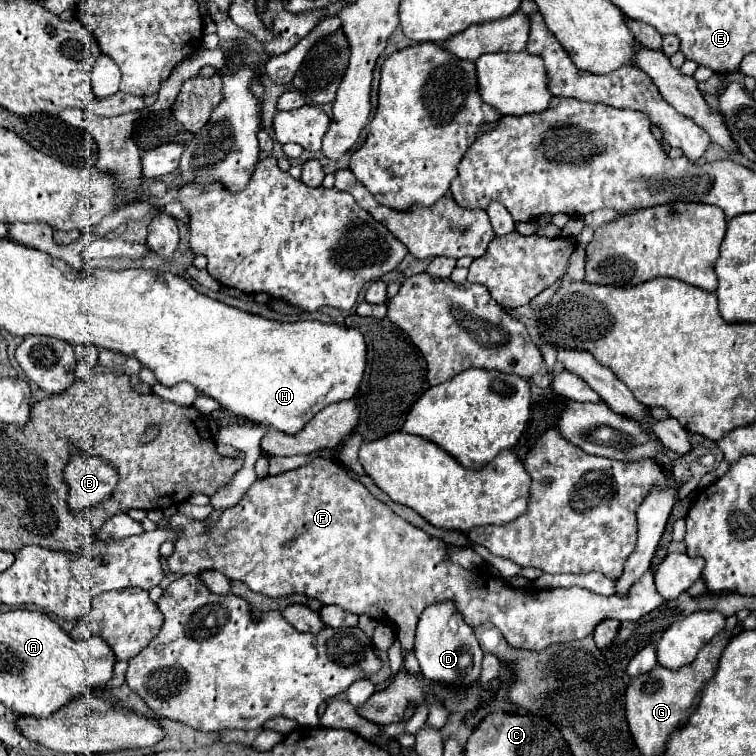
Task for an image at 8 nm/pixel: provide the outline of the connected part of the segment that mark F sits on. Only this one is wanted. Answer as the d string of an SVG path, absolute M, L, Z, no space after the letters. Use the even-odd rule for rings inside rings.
M316 459L310 465L254 481L244 497L232 509L226 509L220 521L206 533L202 531L202 521L186 519L180 513L174 513L170 517L170 525L172 529L184 531L184 535L176 541L174 553L168 557L170 571L180 575L194 575L202 569L216 569L228 579L238 579L252 591L268 597L302 593L318 599L324 605L334 603L356 615L364 613L376 621L390 621L398 629L404 653L414 647L414 633L420 613L438 601L454 601L472 627L484 621L492 621L512 647L528 651L540 651L554 643L584 639L594 633L600 621L606 619L636 621L666 603L654 587L652 571L646 571L644 577L630 589L630 595L622 599L618 595L602 597L580 587L516 591L500 577L450 565L446 563L446 543L400 519L388 505L372 497L362 483L350 479L342 469L342 463L332 459Z

